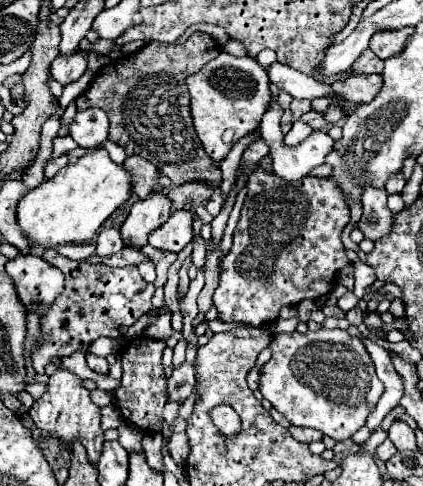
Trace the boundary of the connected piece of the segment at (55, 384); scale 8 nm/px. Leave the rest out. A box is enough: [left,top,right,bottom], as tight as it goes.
[30,370,104,466]

